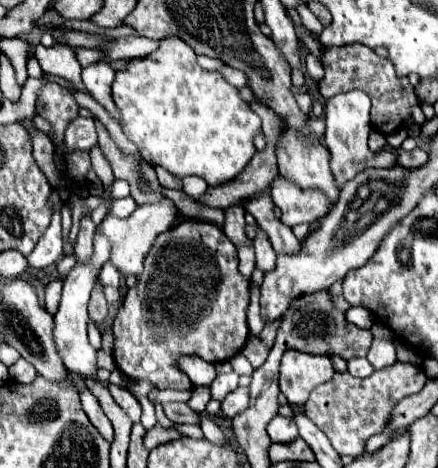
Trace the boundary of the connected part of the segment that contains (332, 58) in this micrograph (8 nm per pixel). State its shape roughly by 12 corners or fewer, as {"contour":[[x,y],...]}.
{"contour":[[363,44],[323,48],[327,100],[363,90],[371,128],[397,132],[419,104],[409,78]]}

